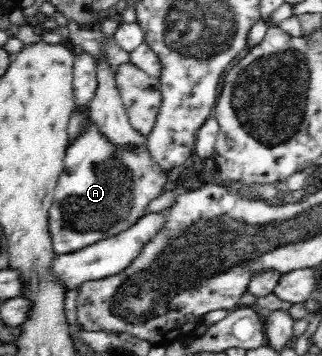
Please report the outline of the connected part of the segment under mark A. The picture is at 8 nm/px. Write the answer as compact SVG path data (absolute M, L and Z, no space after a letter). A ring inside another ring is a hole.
M91 123L89 131L82 130L68 145L64 156L63 172L58 178L47 218L51 249L57 255L75 252L131 228L145 214L149 202L162 194L168 185L168 174L151 166L151 155L147 154L146 146L131 152L116 150L99 134L95 123Z

